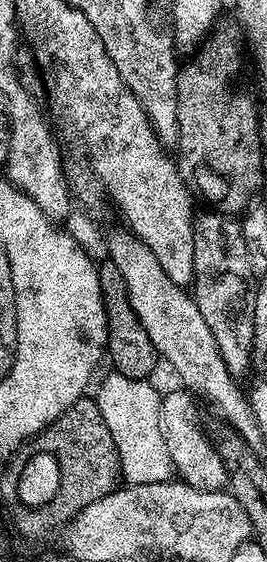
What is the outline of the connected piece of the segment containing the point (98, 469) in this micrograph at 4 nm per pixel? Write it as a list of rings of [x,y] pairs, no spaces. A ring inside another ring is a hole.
[[[94,399],[72,403],[37,438],[29,442],[30,453],[50,453],[60,463],[60,491],[54,496],[52,508],[42,507],[37,511],[22,511],[18,517],[18,531],[26,541],[42,541],[58,524],[63,524],[58,513],[79,513],[88,503],[104,499],[112,490],[119,488],[121,460],[108,424]],[[55,509],[58,513],[53,513]]]

